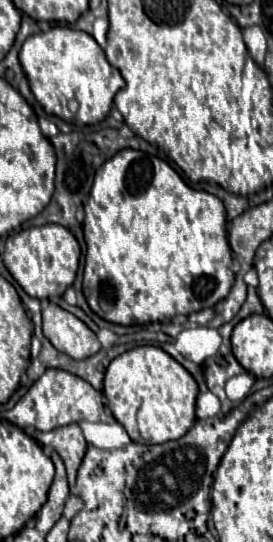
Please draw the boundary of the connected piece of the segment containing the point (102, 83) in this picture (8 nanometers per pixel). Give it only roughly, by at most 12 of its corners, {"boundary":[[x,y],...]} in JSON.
{"boundary":[[30,35],[20,63],[36,101],[96,125],[124,87],[94,37]]}

